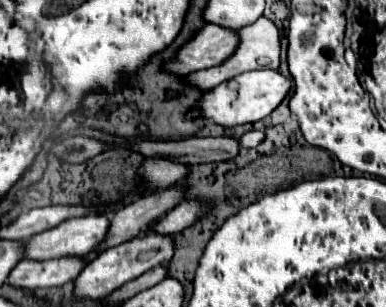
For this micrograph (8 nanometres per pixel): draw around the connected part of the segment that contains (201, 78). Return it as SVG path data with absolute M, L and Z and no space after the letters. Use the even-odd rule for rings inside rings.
M259 17L255 23L239 29L239 37L241 37L241 45L239 49L221 65L211 67L211 69L203 69L197 73L191 73L187 77L187 81L191 85L197 85L199 89L213 89L223 81L229 81L231 77L245 73L245 71L253 71L253 69L279 69L279 57L281 57L281 33L277 29L277 25L267 19L267 17Z

